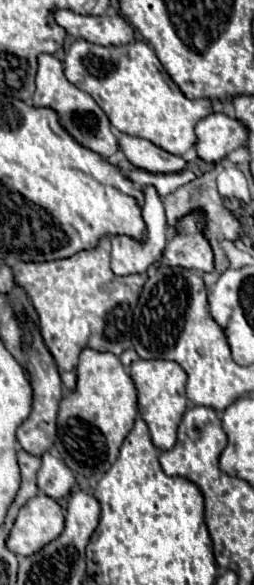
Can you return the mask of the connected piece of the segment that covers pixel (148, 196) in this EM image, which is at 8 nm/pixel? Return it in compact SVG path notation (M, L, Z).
M145 187L143 219L147 223L147 241L135 243L125 235L111 237L111 271L115 275L139 275L145 273L153 263L161 261L165 253L165 211L153 187Z

